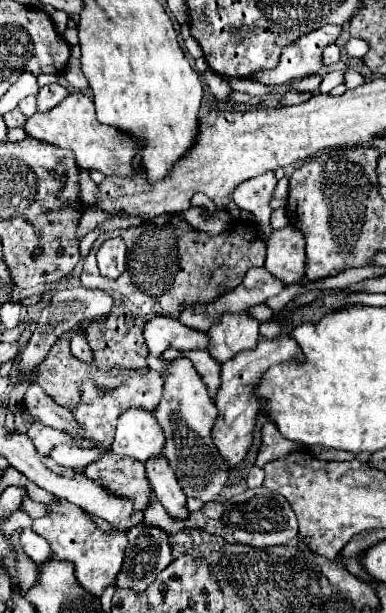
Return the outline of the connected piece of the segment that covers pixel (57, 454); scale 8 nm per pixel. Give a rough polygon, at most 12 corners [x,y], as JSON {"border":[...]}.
{"border":[[60,443],[50,457],[60,465],[74,467],[98,461],[102,453],[80,451]]}

